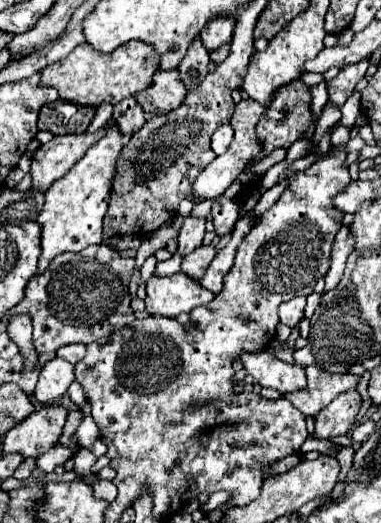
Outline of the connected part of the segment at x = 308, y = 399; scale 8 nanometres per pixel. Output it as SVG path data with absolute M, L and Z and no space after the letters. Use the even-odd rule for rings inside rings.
M307 367L307 389L285 395L303 415L317 415L323 407L327 407L337 395L357 389L357 375L341 375L321 371L319 367Z

